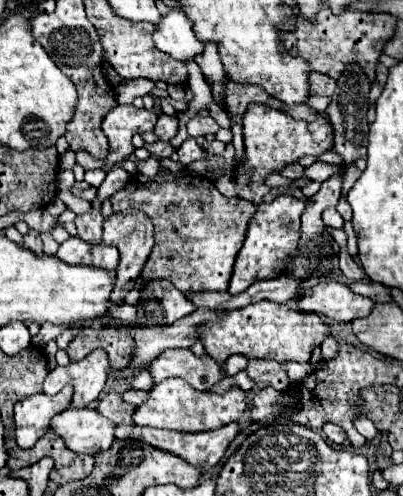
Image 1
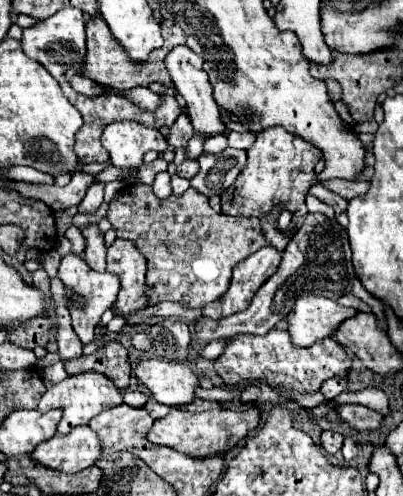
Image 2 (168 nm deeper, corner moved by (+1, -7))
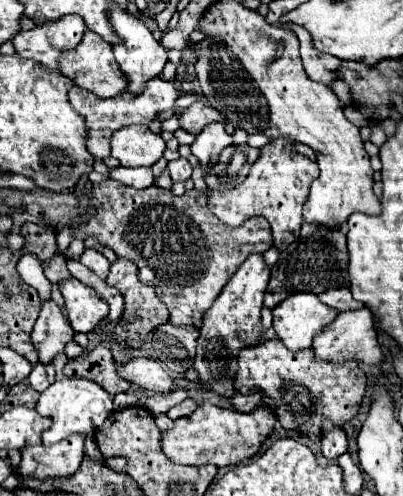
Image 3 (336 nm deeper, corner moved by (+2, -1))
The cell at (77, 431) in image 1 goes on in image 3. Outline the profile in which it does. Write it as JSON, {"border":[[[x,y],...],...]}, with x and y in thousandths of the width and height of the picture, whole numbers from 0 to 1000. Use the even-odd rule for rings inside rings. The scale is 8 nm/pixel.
{"border":[[[176,877],[132,897],[87,897],[52,909],[47,954],[77,962],[166,962],[181,958],[211,921],[211,881]]]}

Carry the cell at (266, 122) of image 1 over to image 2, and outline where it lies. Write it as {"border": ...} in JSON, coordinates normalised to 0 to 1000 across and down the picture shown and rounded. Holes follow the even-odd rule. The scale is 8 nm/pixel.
{"border":[[[670,256],[665,264],[650,264],[635,272],[635,288],[615,300],[615,329],[600,345],[600,353],[586,361],[576,377],[566,377],[546,401],[551,401],[551,429],[576,438],[660,438],[680,417],[715,421],[725,429],[725,446],[710,474],[725,474],[744,462],[754,450],[764,421],[754,409],[754,397],[764,381],[779,369],[779,333],[799,321],[799,308],[774,296],[774,288],[715,268],[700,256]]]}

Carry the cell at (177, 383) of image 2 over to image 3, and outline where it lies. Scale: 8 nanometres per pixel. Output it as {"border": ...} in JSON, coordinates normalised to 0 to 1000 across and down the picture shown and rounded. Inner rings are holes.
{"border":[[[335,720],[305,732],[290,748],[305,764],[385,792],[419,792],[434,780],[434,768],[424,764],[424,756],[414,752],[409,736],[395,724]]]}

